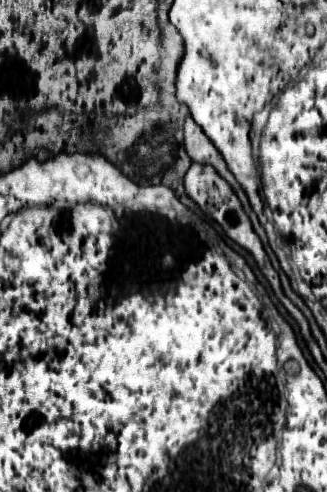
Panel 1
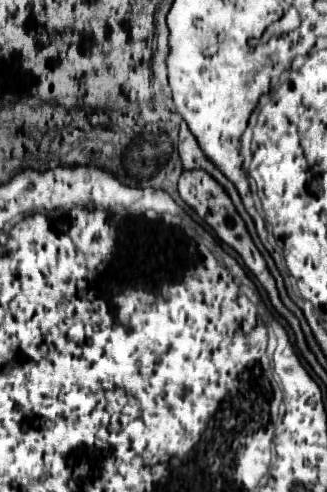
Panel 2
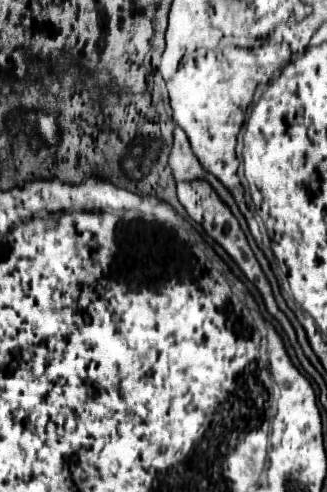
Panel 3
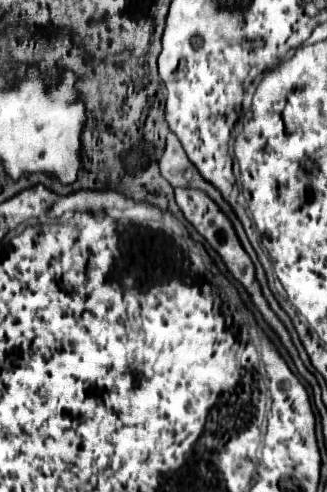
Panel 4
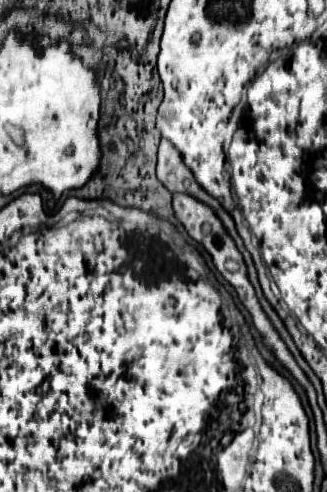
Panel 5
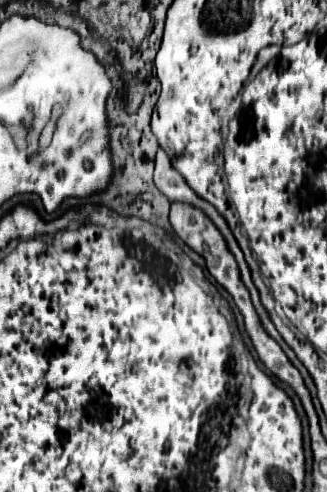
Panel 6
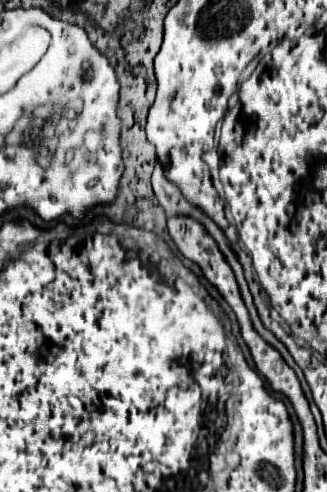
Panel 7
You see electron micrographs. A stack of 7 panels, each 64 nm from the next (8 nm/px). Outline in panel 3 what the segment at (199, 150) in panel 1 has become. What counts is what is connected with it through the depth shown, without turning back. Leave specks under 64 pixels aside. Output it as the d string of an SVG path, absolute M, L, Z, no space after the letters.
M176 128L176 132L174 132L170 166L172 166L176 180L194 180L194 178L208 180L208 172L204 172L202 164L198 162L198 158L192 152L192 146L188 144L184 130L180 130L180 128Z

